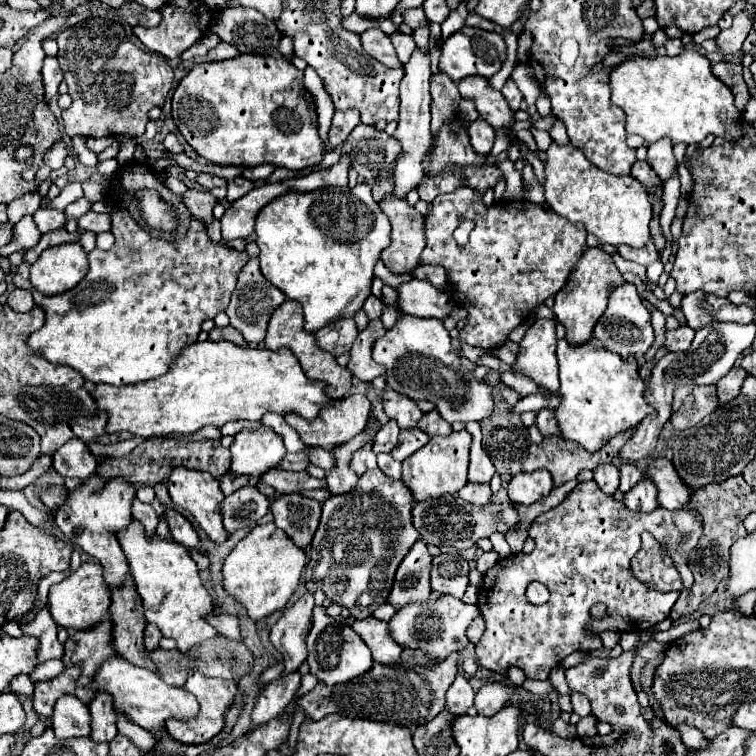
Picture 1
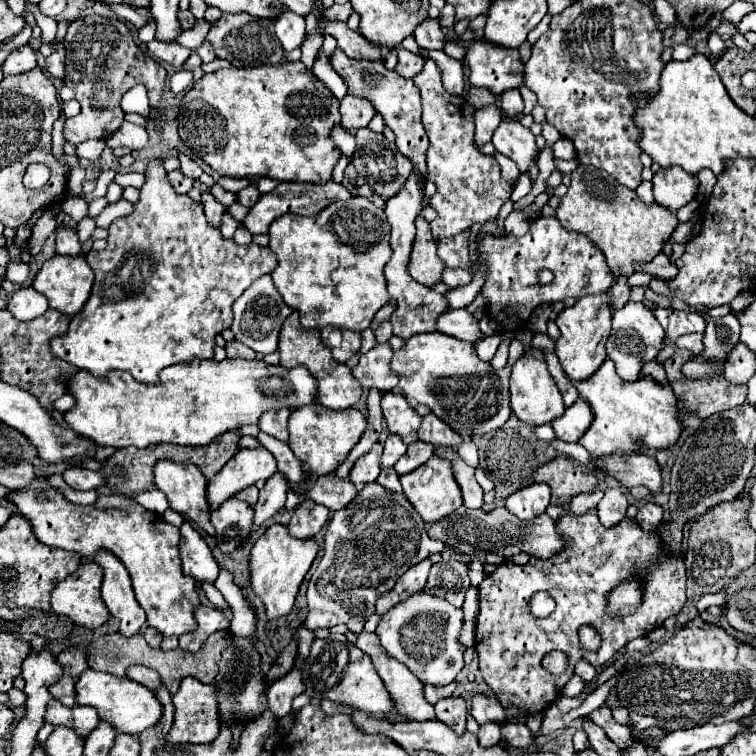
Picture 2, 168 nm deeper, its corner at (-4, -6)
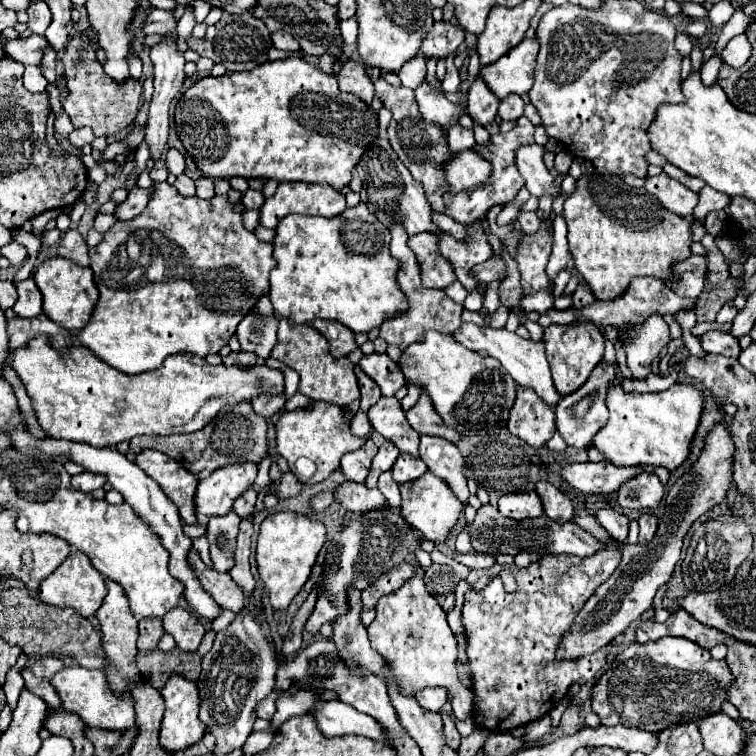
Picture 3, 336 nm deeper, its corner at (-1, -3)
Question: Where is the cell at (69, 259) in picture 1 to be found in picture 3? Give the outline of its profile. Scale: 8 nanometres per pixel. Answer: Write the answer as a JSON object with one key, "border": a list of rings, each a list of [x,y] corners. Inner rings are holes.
{"border":[[[62,257],[44,259],[34,273],[34,281],[44,297],[44,313],[64,329],[82,329],[92,315],[98,301],[98,289],[92,279],[92,269],[76,265],[74,261]]]}

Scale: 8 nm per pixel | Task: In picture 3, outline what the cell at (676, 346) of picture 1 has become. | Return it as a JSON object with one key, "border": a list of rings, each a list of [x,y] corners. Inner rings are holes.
{"border":[[[708,331],[700,337],[700,345],[706,353],[720,353],[726,357],[738,357],[740,345],[738,339],[734,339],[730,333],[724,331]]]}

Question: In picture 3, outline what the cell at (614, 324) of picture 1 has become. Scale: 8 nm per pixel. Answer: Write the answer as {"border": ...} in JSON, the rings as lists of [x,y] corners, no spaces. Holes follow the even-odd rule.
{"border":[[[652,315],[646,321],[620,331],[618,341],[626,351],[626,365],[634,379],[644,379],[650,373],[650,363],[668,345],[668,325],[660,315]]]}

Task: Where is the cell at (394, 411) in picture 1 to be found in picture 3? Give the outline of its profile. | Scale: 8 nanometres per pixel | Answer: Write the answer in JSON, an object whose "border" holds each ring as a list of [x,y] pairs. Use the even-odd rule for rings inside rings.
{"border":[[[380,397],[376,405],[370,407],[368,411],[372,427],[392,441],[400,453],[410,453],[418,455],[418,439],[420,435],[410,427],[406,413],[396,397]]]}

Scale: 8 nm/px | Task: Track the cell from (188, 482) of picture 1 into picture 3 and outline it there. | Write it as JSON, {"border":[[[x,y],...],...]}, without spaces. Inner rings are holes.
{"border":[[[144,449],[134,457],[134,463],[160,485],[164,495],[178,507],[184,523],[196,523],[194,495],[198,479],[188,473],[188,469],[184,469],[178,461],[164,457],[164,453],[156,449]]]}

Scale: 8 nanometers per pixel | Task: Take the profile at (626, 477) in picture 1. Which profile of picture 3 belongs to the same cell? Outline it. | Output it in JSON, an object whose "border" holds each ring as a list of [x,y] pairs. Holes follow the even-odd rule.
{"border":[[[650,471],[640,473],[638,477],[626,481],[618,489],[618,503],[624,509],[636,509],[636,511],[654,509],[660,505],[662,497],[664,497],[664,487],[660,479]]]}

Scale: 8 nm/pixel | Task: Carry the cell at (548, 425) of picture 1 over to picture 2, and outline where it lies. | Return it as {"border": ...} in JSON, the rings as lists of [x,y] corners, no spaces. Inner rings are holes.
{"border":[[[579,396],[575,400],[575,404],[571,408],[567,408],[565,414],[559,420],[555,420],[555,424],[551,424],[551,426],[559,440],[579,442],[579,438],[587,432],[591,422],[593,422],[591,406],[585,400],[581,400],[581,396]]]}

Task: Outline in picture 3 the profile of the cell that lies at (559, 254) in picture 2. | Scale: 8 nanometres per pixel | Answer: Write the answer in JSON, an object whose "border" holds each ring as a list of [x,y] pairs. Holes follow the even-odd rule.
{"border":[[[540,219],[536,235],[522,235],[516,247],[516,263],[522,277],[522,293],[534,295],[538,291],[552,291],[554,281],[546,275],[546,261],[552,249],[552,229],[546,219]]]}

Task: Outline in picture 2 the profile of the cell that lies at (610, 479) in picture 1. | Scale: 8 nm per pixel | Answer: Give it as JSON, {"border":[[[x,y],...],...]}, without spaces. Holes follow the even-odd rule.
{"border":[[[617,488],[607,490],[605,496],[601,498],[601,502],[597,504],[599,522],[601,522],[605,528],[617,526],[617,524],[625,518],[627,506],[629,506],[629,500],[627,500],[627,496],[625,496],[621,490],[617,490]]]}

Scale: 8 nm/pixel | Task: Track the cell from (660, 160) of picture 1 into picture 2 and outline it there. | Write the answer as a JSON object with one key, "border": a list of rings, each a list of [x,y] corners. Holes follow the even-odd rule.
{"border":[[[669,168],[667,172],[659,170],[653,176],[655,202],[671,212],[689,204],[697,194],[697,186],[699,180],[695,176],[687,176],[687,172],[679,172],[679,168]]]}

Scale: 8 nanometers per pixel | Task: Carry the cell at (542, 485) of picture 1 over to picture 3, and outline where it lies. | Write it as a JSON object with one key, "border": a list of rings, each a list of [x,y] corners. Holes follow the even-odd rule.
{"border":[[[534,491],[528,493],[512,493],[502,495],[498,499],[498,509],[504,517],[512,519],[526,519],[526,517],[540,517],[544,513],[542,501]]]}

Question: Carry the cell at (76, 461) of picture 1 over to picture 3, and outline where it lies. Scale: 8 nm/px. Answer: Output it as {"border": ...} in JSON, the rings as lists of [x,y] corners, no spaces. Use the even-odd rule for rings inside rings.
{"border":[[[88,471],[72,477],[72,487],[74,487],[76,491],[84,491],[84,493],[90,493],[90,491],[94,491],[94,489],[100,489],[100,487],[104,487],[104,483],[106,483],[106,479],[104,479],[102,475],[88,473]]]}

